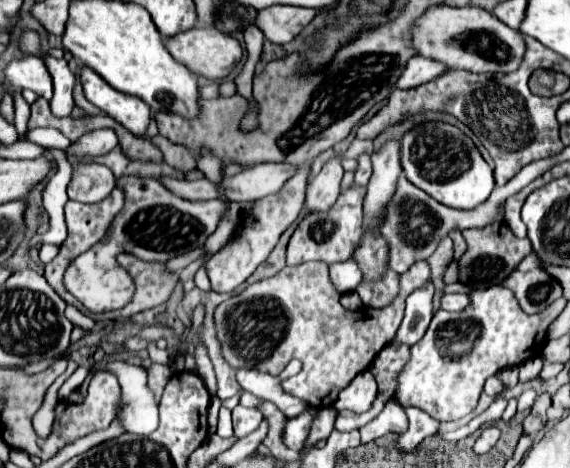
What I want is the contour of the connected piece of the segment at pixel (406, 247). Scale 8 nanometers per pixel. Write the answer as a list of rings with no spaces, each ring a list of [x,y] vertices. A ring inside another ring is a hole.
[[[401,176],[399,188],[397,188],[391,208],[387,212],[387,224],[381,230],[383,236],[387,236],[389,246],[391,246],[391,260],[389,260],[391,270],[403,274],[417,260],[425,260],[427,256],[431,256],[433,250],[437,248],[439,240],[443,236],[447,236],[449,230],[453,230],[453,228],[459,228],[459,230],[485,228],[487,224],[501,222],[505,200],[507,200],[507,196],[505,196],[503,188],[495,188],[491,198],[485,200],[483,204],[479,204],[475,210],[455,210],[455,208],[439,204],[429,194],[425,194],[423,190],[413,186],[405,176]]]

